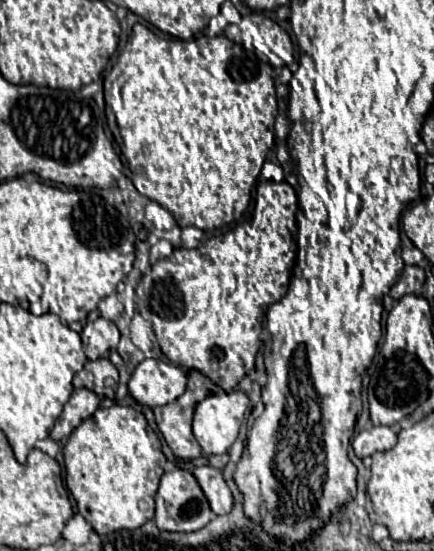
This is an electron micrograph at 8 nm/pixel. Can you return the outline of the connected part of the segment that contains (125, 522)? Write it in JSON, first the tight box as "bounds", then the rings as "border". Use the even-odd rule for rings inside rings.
{"bounds":[64,405,166,535],"border":[[[112,405],[100,407],[80,427],[76,427],[64,447],[66,487],[76,499],[78,513],[92,525],[98,535],[114,533],[120,529],[138,529],[146,521],[154,519],[154,495],[164,473],[166,457],[160,449],[158,435],[148,427],[144,415],[132,407]]]}

